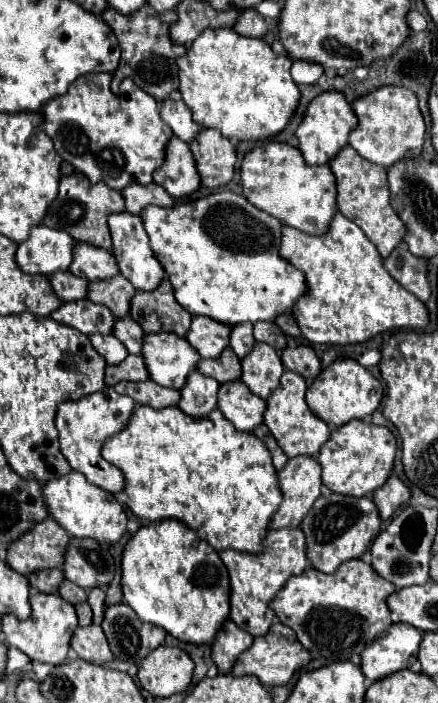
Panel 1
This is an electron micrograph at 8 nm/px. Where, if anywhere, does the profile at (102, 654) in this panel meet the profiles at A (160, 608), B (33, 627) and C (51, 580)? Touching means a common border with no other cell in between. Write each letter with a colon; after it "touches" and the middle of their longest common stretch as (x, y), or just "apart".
A: apart
B: touches (72, 635)
C: apart

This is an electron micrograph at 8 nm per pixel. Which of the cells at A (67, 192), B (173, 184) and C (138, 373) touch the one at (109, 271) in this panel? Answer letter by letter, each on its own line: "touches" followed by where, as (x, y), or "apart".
A: touches (94, 246)
B: apart
C: apart

